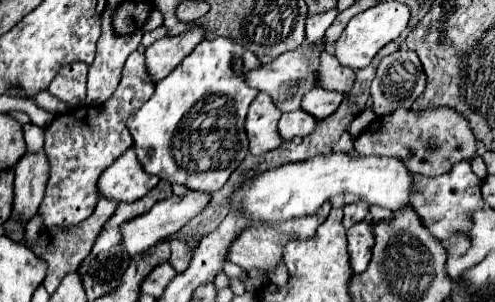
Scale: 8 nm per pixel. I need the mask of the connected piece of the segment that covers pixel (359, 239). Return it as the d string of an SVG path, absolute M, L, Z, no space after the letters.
M357 222L357 226L351 226L347 230L347 242L349 242L349 256L351 256L351 268L355 274L361 274L369 260L371 260L371 248L373 248L373 222Z

